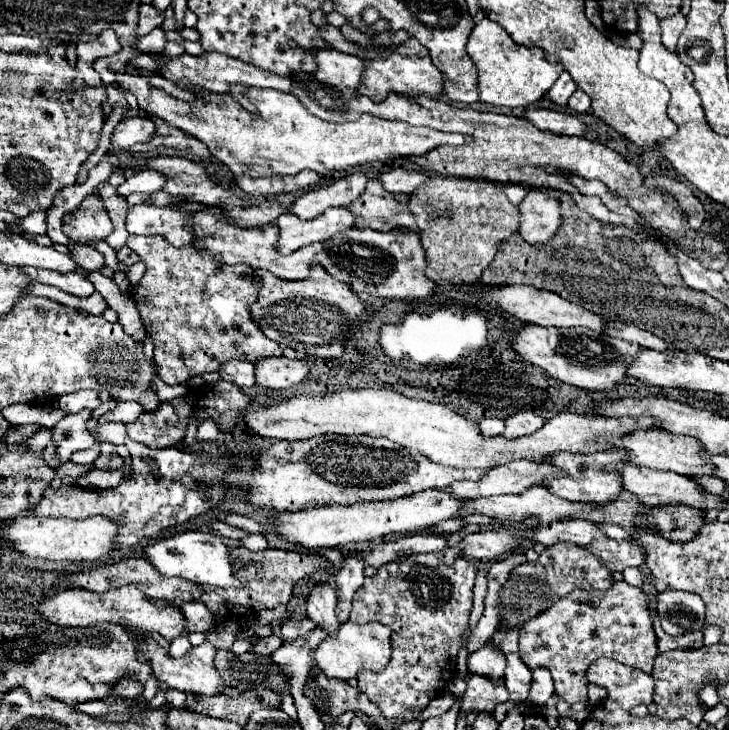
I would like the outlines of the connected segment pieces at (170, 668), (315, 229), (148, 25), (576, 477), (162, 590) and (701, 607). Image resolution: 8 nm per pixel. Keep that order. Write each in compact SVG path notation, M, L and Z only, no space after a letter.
M143 636L145 640L141 642L141 658L143 660L149 660L151 666L153 666L153 672L155 676L167 684L169 688L177 688L181 692L189 692L189 694L197 694L197 696L217 696L221 694L225 688L229 688L229 684L225 684L223 676L219 674L219 670L215 668L215 654L217 654L217 648L209 642L203 642L199 646L193 646L185 656L181 658L169 658L167 656L167 650L161 648L153 638L147 638Z
M343 206L329 208L327 212L323 212L321 216L313 218L313 220L301 220L293 214L281 214L277 218L277 226L279 226L277 248L283 254L285 252L289 254L307 244L325 242L337 232L355 228L355 224L357 224L357 216L353 216L353 212Z
M141 4L139 8L139 26L137 26L137 38L149 34L153 28L163 24L163 14L157 12L153 6Z
M611 450L611 452L597 452L597 454L569 454L569 452L559 452L557 456L551 456L549 462L561 470L567 472L565 478L555 478L549 480L549 490L565 500L573 500L573 502L597 502L597 504L607 504L607 502L615 502L621 488L621 474L619 472L607 472L605 466L615 462L615 464L623 464L629 462L629 456L625 456L625 452L621 450Z
M123 560L123 562L117 562L117 564L104 564L99 567L99 570L91 570L91 572L79 572L79 574L73 574L71 576L71 582L77 586L77 588L83 588L94 592L104 592L112 588L120 588L123 586L139 586L149 598L155 598L155 600L165 600L165 602L171 602L175 604L177 608L181 608L183 604L187 602L195 602L203 596L203 590L193 584L193 582L185 582L185 580L177 580L177 578L165 578L163 574L159 574L147 560Z
M659 592L655 610L661 616L663 630L671 636L705 628L705 602L693 592Z

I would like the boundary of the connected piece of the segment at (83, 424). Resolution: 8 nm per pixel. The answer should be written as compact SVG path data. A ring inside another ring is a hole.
M83 410L79 414L67 414L59 420L57 426L51 428L53 436L49 446L43 452L43 460L49 468L57 470L61 464L71 460L71 454L77 450L87 450L95 446L95 438L87 432L87 420L91 418L91 410Z

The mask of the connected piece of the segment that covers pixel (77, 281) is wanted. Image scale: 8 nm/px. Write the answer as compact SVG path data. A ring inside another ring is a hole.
M21 268L29 278L57 286L59 290L73 294L73 296L91 296L95 292L95 286L89 278L81 274L59 274L59 272L49 272L49 270L37 270L37 268Z

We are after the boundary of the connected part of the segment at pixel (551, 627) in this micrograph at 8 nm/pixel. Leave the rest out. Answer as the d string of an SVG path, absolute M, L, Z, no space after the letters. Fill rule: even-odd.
M615 582L605 592L573 590L521 628L519 654L531 670L547 666L557 694L569 704L587 700L585 674L589 664L601 656L651 674L657 656L657 638L651 624L649 596L627 582Z

